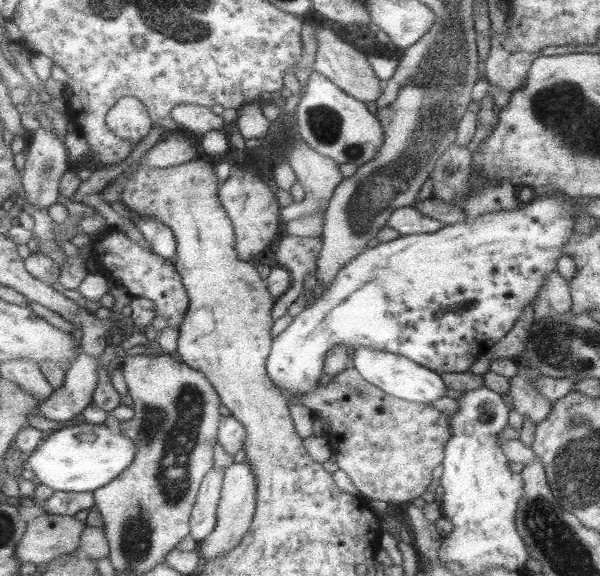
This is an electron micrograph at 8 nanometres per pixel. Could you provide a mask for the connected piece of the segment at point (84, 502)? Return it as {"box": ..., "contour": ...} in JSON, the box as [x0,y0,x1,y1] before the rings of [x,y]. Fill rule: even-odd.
{"box":[44,491,97,516],"contour":[[[57,491],[50,499],[44,501],[44,509],[48,513],[68,516],[74,516],[84,509],[89,510],[94,505],[97,505],[94,491]]]}

